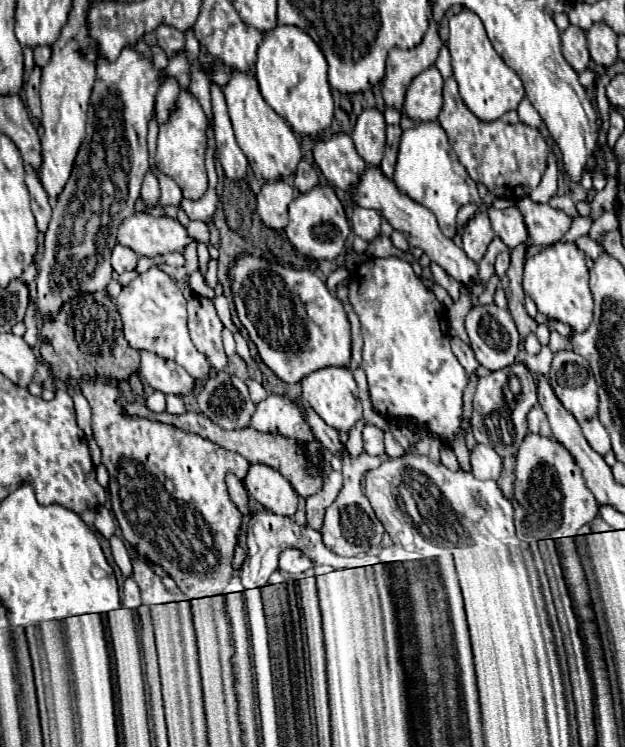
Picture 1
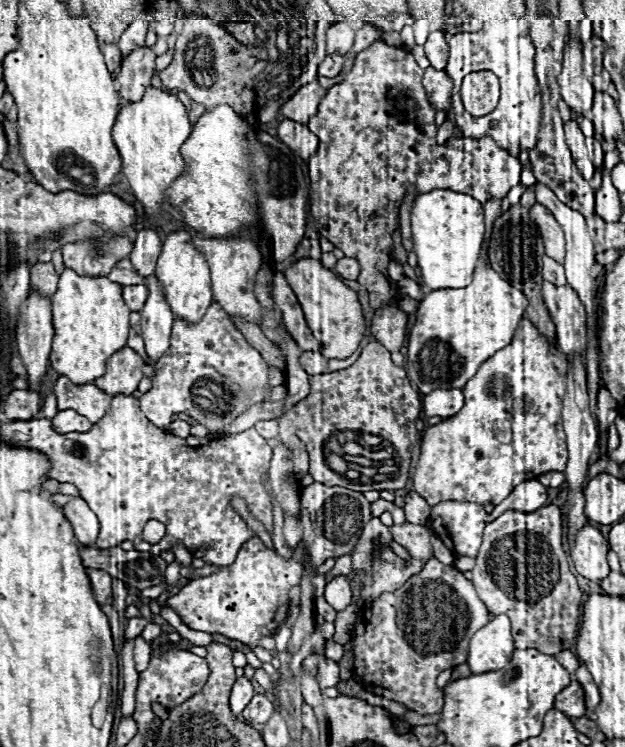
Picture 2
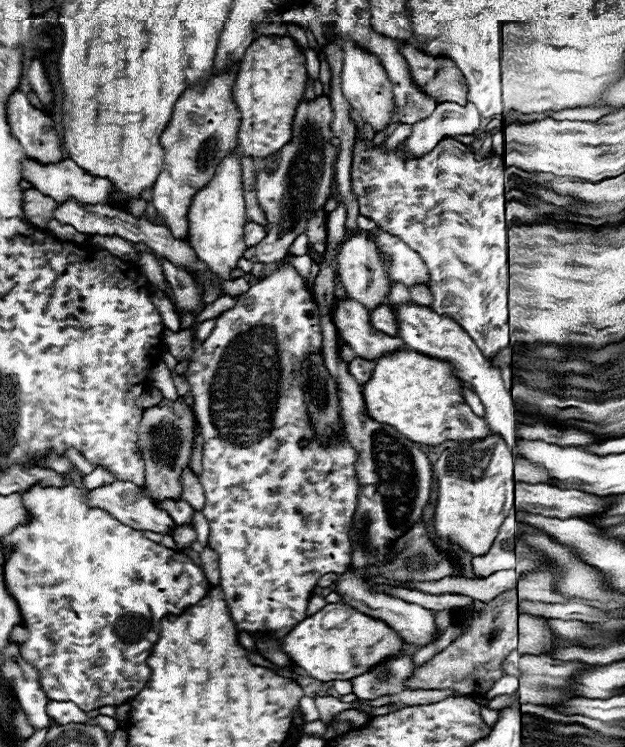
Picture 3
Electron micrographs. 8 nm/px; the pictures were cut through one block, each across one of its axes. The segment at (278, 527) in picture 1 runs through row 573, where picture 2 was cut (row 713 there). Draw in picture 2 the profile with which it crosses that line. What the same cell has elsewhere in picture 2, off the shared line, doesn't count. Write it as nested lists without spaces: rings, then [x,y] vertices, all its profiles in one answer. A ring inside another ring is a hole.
[[[256,694],[252,698],[252,702],[244,708],[242,718],[250,724],[266,724],[268,718],[272,716],[272,712],[274,712],[274,702],[270,700],[270,696]]]

